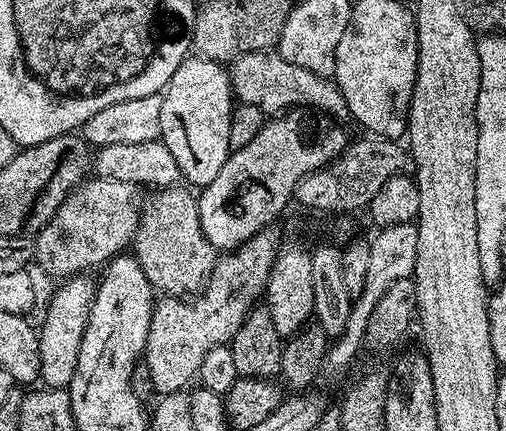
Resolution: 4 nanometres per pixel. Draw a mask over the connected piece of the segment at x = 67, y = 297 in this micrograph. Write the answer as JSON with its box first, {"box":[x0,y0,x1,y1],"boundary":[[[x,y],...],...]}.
{"box":[37,274,95,389],"boundary":[[[78,274],[68,277],[65,284],[49,300],[45,308],[45,321],[39,324],[37,345],[41,355],[39,380],[46,389],[68,388],[75,374],[75,362],[79,358],[79,346],[89,321],[89,311],[93,305],[95,291],[94,277],[89,274]]]}

